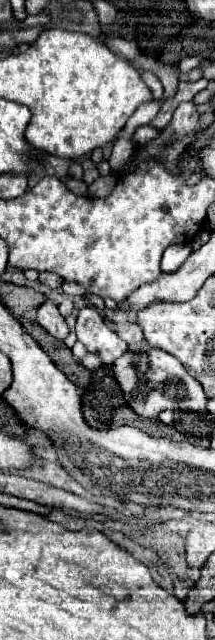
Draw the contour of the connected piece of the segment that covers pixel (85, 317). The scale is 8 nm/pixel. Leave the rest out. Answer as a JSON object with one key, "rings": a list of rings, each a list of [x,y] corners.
{"rings":[[[81,309],[77,315],[77,339],[87,347],[89,353],[101,357],[105,365],[117,361],[127,343],[105,323],[105,319],[95,309]]]}

